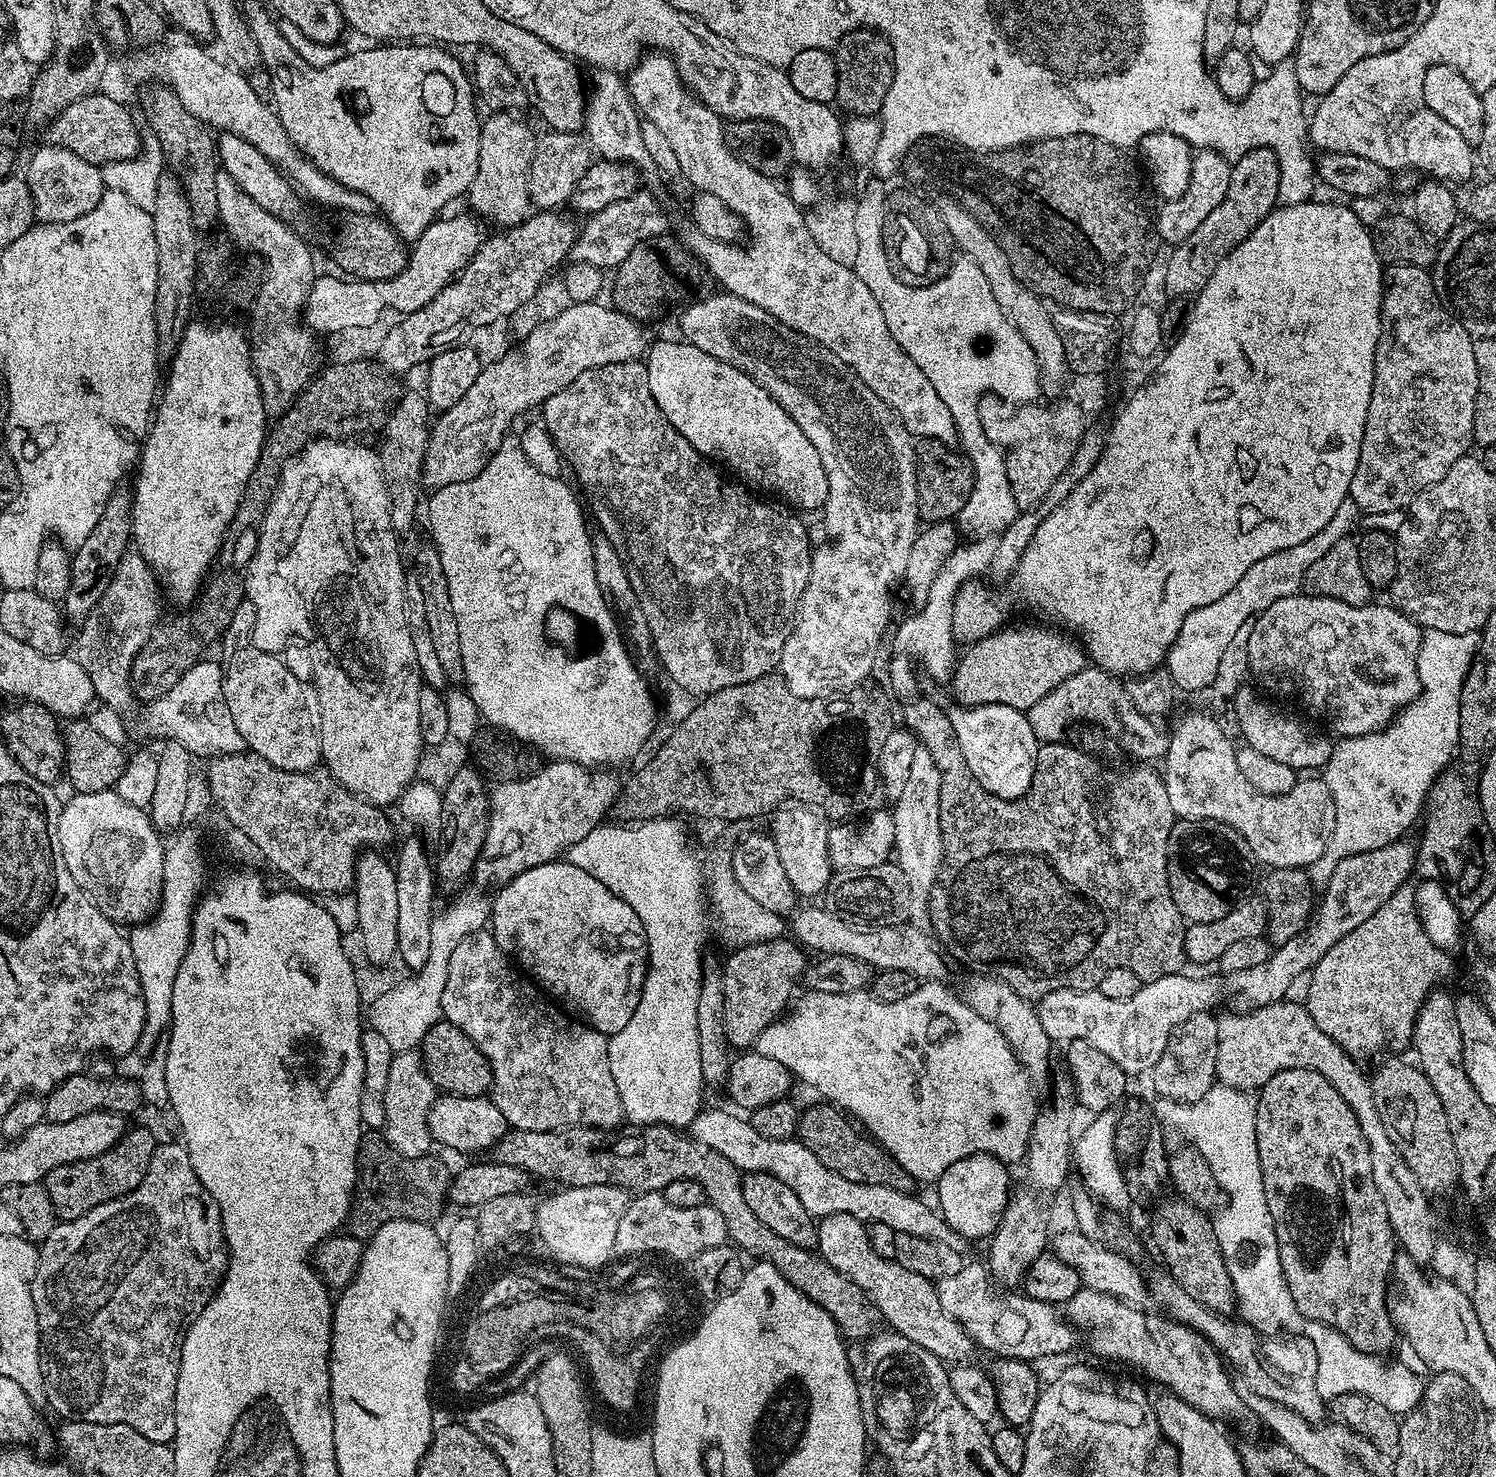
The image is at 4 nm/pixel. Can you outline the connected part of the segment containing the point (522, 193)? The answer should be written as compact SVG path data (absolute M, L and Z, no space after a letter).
M500 110L483 121L480 126L480 141L478 142L478 174L474 174L474 182L469 186L466 193L466 201L473 213L481 221L497 220L501 229L513 228L520 224L530 214L533 207L530 198L530 162L534 162L534 150L536 149L537 133L532 133L532 128L526 121L520 120L519 115L509 114L507 111Z

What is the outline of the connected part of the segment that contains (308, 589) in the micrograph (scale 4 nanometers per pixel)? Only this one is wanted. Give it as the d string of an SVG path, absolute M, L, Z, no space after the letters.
M316 438L305 443L299 452L284 465L280 474L280 485L272 496L270 506L260 523L260 537L256 553L248 564L244 578L246 599L254 602L256 615L252 622L252 645L263 652L279 653L280 644L291 636L308 643L308 656L312 659L312 684L316 687L314 704L318 709L318 731L320 734L320 758L323 767L346 790L377 806L389 806L417 779L419 758L426 745L418 726L418 694L422 687L420 667L414 658L414 642L410 642L408 619L404 613L404 578L406 569L400 561L398 535L391 526L390 504L387 501L386 485L383 482L382 466L375 447L367 448L364 442L353 442L348 438Z

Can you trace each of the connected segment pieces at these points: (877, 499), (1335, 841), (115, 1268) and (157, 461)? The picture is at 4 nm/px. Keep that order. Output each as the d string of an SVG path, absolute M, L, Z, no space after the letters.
M721 291L719 294L710 295L704 300L687 305L683 311L684 313L680 316L681 333L679 332L679 335L687 343L698 346L698 350L706 350L706 354L742 370L751 380L761 384L776 399L778 406L782 406L782 410L786 410L786 414L790 414L790 418L794 418L794 422L798 422L802 434L806 434L806 438L810 438L810 442L814 442L814 450L818 450L818 458L822 458L822 470L826 470L828 497L822 509L822 519L829 528L830 543L817 547L813 551L808 585L800 599L800 607L796 609L796 619L792 622L790 638L786 638L786 646L782 646L782 658L778 665L779 675L783 676L786 686L790 686L790 690L794 690L794 694L798 694L802 698L814 698L847 690L852 685L867 681L872 676L870 675L872 667L875 666L876 655L880 652L880 639L883 638L884 631L887 630L888 623L892 620L892 591L895 590L896 583L900 584L904 579L910 548L918 533L916 523L921 523L922 520L918 485L918 448L912 445L914 437L906 430L904 421L897 416L895 410L886 402L882 402L882 398L878 398L878 394L874 394L874 390L870 390L870 386L866 386L866 382L862 382L862 378L854 375L850 366L846 366L846 362L842 362L842 358L838 358L831 350L824 348L821 344L815 344L810 337L795 332L793 328L786 326L778 318L774 318L774 314L762 310L762 306L754 306L754 302L746 302L746 298L738 298L730 292Z
M1428 630L1420 637L1420 649L1418 650L1418 678L1420 679L1420 695L1416 699L1411 700L1406 707L1401 708L1396 714L1396 719L1388 724L1379 732L1371 732L1365 736L1349 736L1341 739L1339 743L1333 747L1328 763L1322 769L1322 777L1329 784L1330 790L1333 791L1334 802L1337 803L1337 824L1336 835L1330 838L1328 849L1320 855L1317 861L1313 862L1310 867L1310 875L1312 883L1316 886L1324 886L1328 883L1331 875L1334 874L1337 861L1343 859L1344 856L1362 854L1364 849L1381 848L1387 841L1399 840L1405 835L1404 832L1412 823L1421 819L1422 813L1426 808L1426 794L1432 789L1432 781L1440 777L1443 769L1449 767L1448 752L1455 753L1458 748L1458 698L1462 694L1462 686L1464 685L1464 673L1468 672L1472 667L1472 660L1476 656L1478 647L1478 636L1475 632L1467 632L1466 634L1446 634L1442 630Z
M157 1143L146 1170L146 1178L130 1194L119 1196L116 1200L102 1206L94 1206L76 1220L57 1223L50 1238L42 1241L36 1258L36 1273L32 1279L32 1297L34 1314L38 1314L38 1334L40 1335L40 1365L44 1375L44 1400L68 1422L81 1424L121 1424L138 1430L150 1442L171 1445L176 1439L176 1387L180 1373L180 1359L184 1334L188 1327L202 1314L205 1306L212 1301L212 1295L220 1288L224 1280L224 1271L228 1269L228 1249L224 1242L224 1227L220 1221L220 1207L212 1195L204 1189L194 1166L190 1166L190 1154L183 1143Z
M199 318L193 319L191 323L189 323L188 329L184 332L183 338L180 340L179 346L176 348L176 351L172 353L170 357L170 363L172 365L168 368L168 381L163 381L162 391L158 396L158 403L154 408L154 415L150 420L150 427L143 437L142 447L138 452L138 460L140 456L140 469L136 472L136 488L133 487L131 489L132 493L132 544L134 545L135 551L139 552L142 559L152 567L152 572L155 574L156 579L160 581L160 586L165 597L168 596L173 600L176 604L184 604L187 605L189 601L188 599L195 597L197 593L199 593L213 562L216 560L216 556L220 552L220 548L224 545L224 535L226 534L226 530L230 526L230 518L234 518L234 514L238 510L238 502L242 502L242 490L246 490L246 482L250 482L250 474L254 474L254 466L258 466L258 454L262 450L262 446L264 445L264 438L266 435L266 423L264 424L264 419L266 419L266 413L264 410L264 399L262 398L262 394L260 393L260 387L258 386L258 378L254 374L254 370L252 369L252 349L250 347L249 337L246 335L245 329L244 332L240 328L235 328L232 324L207 324L204 320L199 320Z

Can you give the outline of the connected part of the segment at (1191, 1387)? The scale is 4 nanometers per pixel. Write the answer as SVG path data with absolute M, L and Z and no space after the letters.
M1081 1287L1080 1292L1068 1300L1066 1316L1069 1321L1077 1325L1085 1324L1092 1331L1088 1344L1094 1355L1129 1364L1145 1372L1150 1379L1157 1380L1164 1387L1161 1389L1182 1398L1211 1420L1249 1419L1245 1397L1236 1393L1217 1350L1200 1333L1171 1319L1151 1316L1144 1310L1143 1307L1114 1298L1109 1292L1095 1292L1092 1288Z

